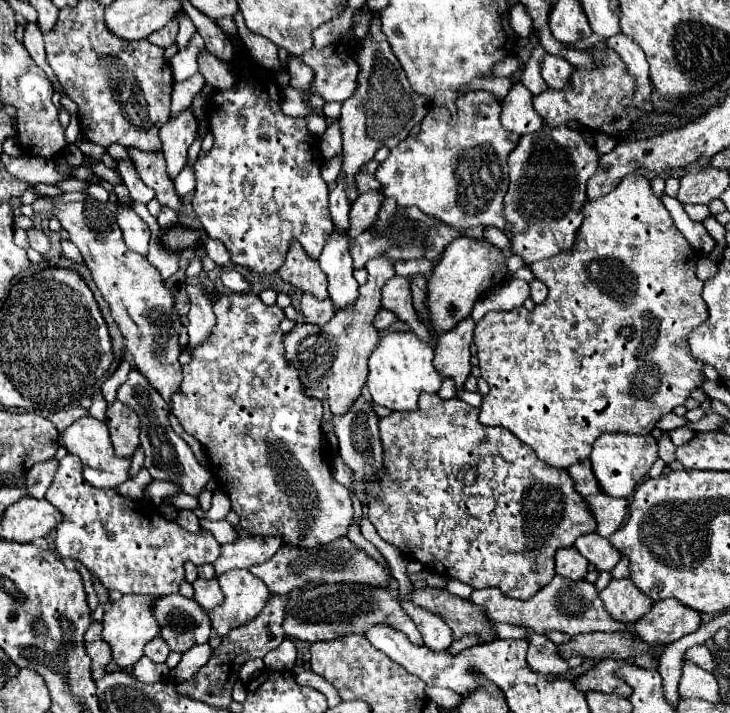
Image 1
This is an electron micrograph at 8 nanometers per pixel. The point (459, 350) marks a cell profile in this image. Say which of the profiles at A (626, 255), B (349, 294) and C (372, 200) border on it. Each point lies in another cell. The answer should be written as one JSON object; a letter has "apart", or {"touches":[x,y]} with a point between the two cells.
{"A":{"touches":[472,332]},"B":"apart","C":"apart"}

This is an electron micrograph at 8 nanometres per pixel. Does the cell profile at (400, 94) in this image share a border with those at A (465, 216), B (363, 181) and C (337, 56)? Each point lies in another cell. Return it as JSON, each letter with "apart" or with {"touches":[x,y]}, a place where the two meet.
{"A":{"touches":[399,142]},"B":{"touches":[357,173]},"C":{"touches":[358,77]}}

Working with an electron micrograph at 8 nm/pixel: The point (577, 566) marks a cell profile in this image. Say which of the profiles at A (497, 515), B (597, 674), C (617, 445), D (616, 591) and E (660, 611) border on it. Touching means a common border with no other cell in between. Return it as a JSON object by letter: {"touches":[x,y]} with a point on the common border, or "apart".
{"A":{"touches":[554,556]},"B":"apart","C":"apart","D":"apart","E":"apart"}

